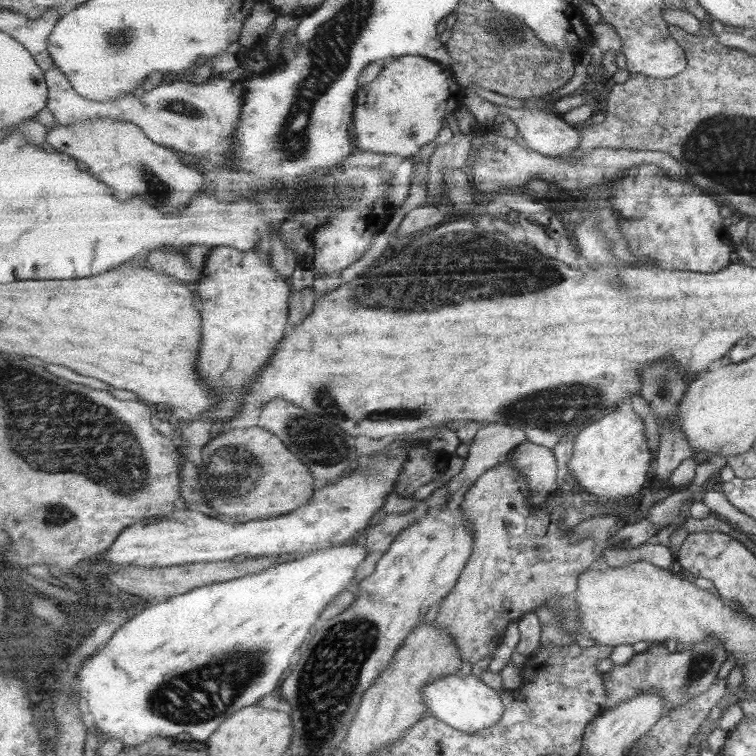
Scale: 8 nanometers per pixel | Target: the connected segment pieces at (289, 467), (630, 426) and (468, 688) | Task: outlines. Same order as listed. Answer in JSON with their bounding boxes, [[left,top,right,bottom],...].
[[199,425,315,523],[567,405,653,500],[424,674,506,733]]

